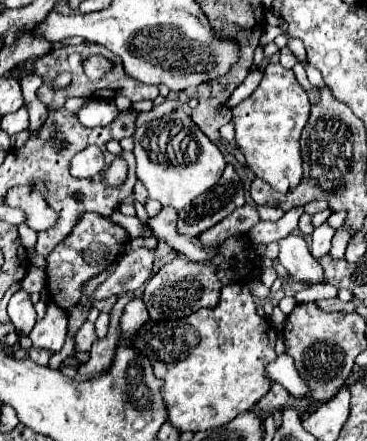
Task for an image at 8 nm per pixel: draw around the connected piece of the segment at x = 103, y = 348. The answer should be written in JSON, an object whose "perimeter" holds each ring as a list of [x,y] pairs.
{"perimeter":[[[119,296],[119,300],[115,302],[113,310],[111,310],[111,322],[109,322],[109,332],[103,340],[97,340],[91,348],[91,358],[89,362],[81,364],[79,374],[81,376],[101,376],[109,366],[111,366],[111,358],[115,354],[117,342],[119,342],[119,318],[123,312],[123,306],[129,302],[129,296]]]}

